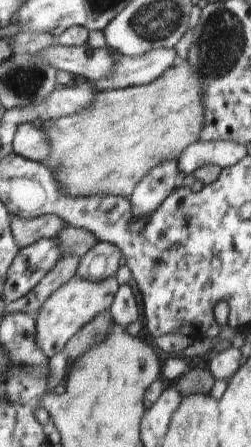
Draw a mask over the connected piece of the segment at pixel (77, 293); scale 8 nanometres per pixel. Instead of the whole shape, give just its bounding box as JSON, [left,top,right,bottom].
[34,274,119,358]

